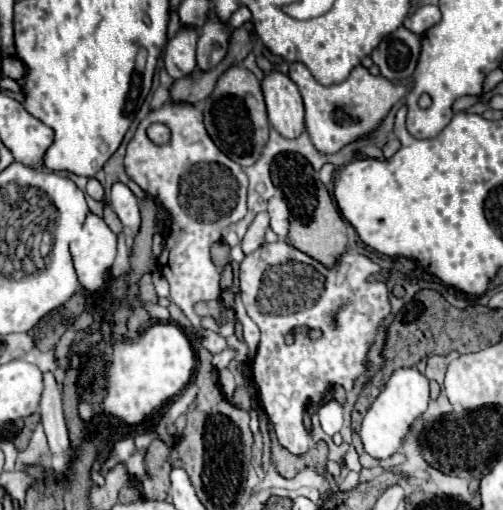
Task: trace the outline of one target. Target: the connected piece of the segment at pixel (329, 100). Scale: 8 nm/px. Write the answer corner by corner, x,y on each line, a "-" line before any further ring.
294,62
290,64
290,78
296,82
306,106
306,130
314,146
324,154
334,154
344,144
372,132
388,114
392,104
406,96
404,86
394,86
382,76
372,76
364,66
356,66
342,84
322,86
316,84
314,76
304,64

